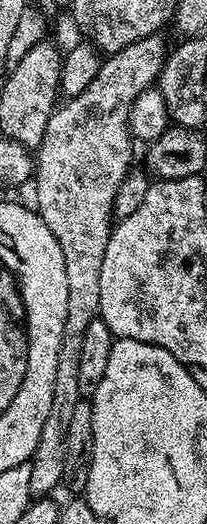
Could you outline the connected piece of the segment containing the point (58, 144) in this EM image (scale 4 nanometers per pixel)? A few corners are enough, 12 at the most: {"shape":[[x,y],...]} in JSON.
{"shape":[[160,34],[101,59],[34,152],[34,208],[66,258],[66,326],[30,486],[63,481],[82,342],[114,194],[128,111],[159,81]]}

